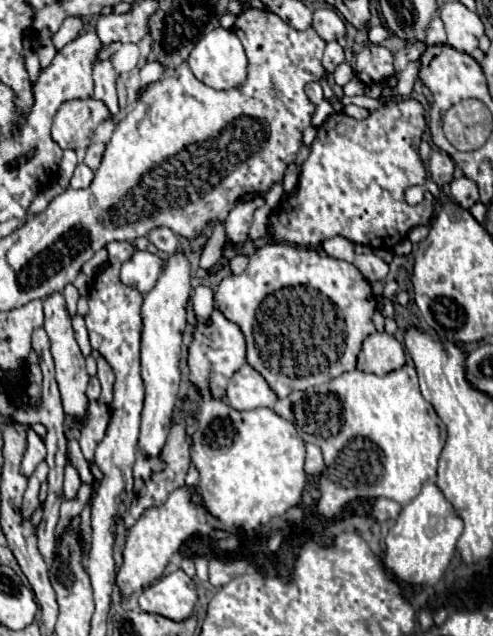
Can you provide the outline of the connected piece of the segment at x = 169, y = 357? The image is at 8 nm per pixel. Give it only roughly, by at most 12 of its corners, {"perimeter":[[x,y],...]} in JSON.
{"perimeter":[[166,259],[142,305],[138,449],[158,457],[180,387],[190,263]]}

